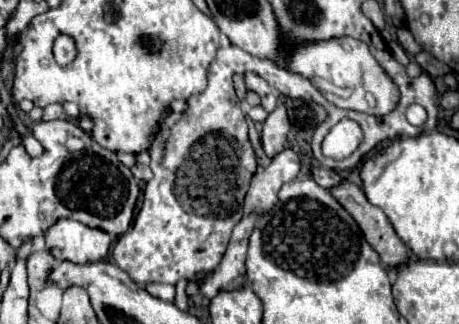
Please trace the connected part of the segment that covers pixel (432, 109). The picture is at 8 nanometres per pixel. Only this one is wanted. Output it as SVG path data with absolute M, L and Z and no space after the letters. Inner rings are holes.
M229 43L229 45L225 45L225 47L221 47L221 49L219 49L219 51L217 51L217 57L215 57L215 61L213 61L213 63L211 63L211 67L209 67L209 73L207 73L207 79L209 79L209 85L207 85L207 89L205 89L205 91L203 91L203 93L199 93L199 95L193 95L193 97L189 97L189 101L187 101L187 103L189 103L189 107L187 107L187 111L185 111L185 113L183 113L183 115L181 115L181 117L193 117L193 119L179 119L179 121L177 121L177 123L173 123L173 125L171 125L171 121L167 121L167 119L165 119L165 121L163 121L163 125L161 125L161 129L159 129L159 133L157 133L157 135L155 135L155 139L153 139L153 143L151 143L151 147L149 147L149 155L151 155L151 169L153 169L153 179L151 179L151 181L149 181L149 183L147 183L147 185L145 185L145 199L143 199L143 205L141 205L141 211L139 211L139 215L137 215L137 219L135 219L135 223L133 223L133 227L131 227L131 229L129 229L129 231L127 231L127 233L125 233L125 235L121 235L121 237L119 237L119 239L117 239L117 243L115 243L115 247L113 247L113 253L111 253L111 255L113 255L113 259L115 259L115 263L117 263L117 265L119 265L119 267L121 267L121 269L123 269L123 271L125 271L125 273L129 273L129 277L131 277L131 279L133 279L133 281L135 281L135 283L139 283L139 285L145 285L145 283L151 283L151 281L153 281L153 283L171 283L171 285L175 285L175 283L177 283L177 281L179 281L179 279L191 279L191 277L195 277L195 275L197 275L197 273L201 273L201 271L205 271L205 273L211 273L211 271L213 271L213 269L215 269L215 267L217 267L217 265L219 265L219 261L221 261L221 257L223 257L223 253L225 253L225 249L227 249L227 243L229 243L229 237L231 237L231 229L233 229L233 227L235 227L235 225L237 225L237 223L239 223L239 219L241 219L241 217L243 217L243 197L245 197L245 191L247 191L247 189L249 189L249 181L251 181L251 177L253 177L253 173L255 173L255 169L257 169L257 163L255 163L255 153L253 153L253 147L251 147L251 143L249 143L249 137L247 137L247 121L245 121L245 115L243 115L243 111L241 111L241 101L239 101L239 99L237 99L237 95L235 95L235 89L233 89L233 75L235 75L235 73L239 73L239 75L245 75L245 73L247 73L247 72L248 72L248 71L250 71L250 72L254 72L254 73L256 73L256 74L257 74L257 75L259 75L259 76L261 76L261 77L263 77L263 78L267 78L267 80L271 80L271 79L270 79L270 78L272 78L272 86L273 86L273 87L274 87L274 88L275 88L275 89L277 89L277 91L279 91L279 93L281 93L281 94L282 94L282 95L287 95L287 97L293 97L293 99L305 99L305 101L315 101L315 103L319 103L319 105L323 105L323 107L325 107L325 109L327 109L327 119L325 119L325 129L321 129L321 131L315 131L315 133L313 133L313 143L311 143L311 147L313 147L313 155L315 155L315 159L317 159L317 161L319 161L319 163L321 163L321 165L323 165L323 167L329 167L329 169L335 169L335 171L349 171L349 169L355 169L355 167L359 167L359 163L361 163L361 161L363 161L363 157L365 157L365 155L367 155L367 153L369 153L369 151L371 151L371 149L375 149L375 147L377 147L377 145L379 145L379 143L381 143L381 141L385 141L385 139L391 139L391 141L393 141L393 139L399 139L399 137L417 137L417 135L421 135L421 131L423 131L423 133L427 133L427 131L433 131L433 129L435 129L435 127L437 127L437 105L435 105L435 95L437 95L437 91L435 91L435 83L433 83L433 79L431 79L431 77L429 77L429 75L427 75L427 73L421 73L421 75L419 75L419 77L415 77L415 79L411 79L411 77L409 77L409 75L407 75L407 73L405 73L405 67L403 67L403 65L381 65L381 67L383 67L383 69L385 69L385 73L387 73L387 75L389 75L389 77L391 77L391 79L393 79L393 83L395 83L395 85L397 85L397 87L399 87L399 89L401 89L401 99L399 99L399 103L397 103L397 107L395 107L395 109L393 109L393 111L391 111L391 113L387 113L387 115L383 115L383 117L375 117L375 115L365 115L365 113L359 113L359 111L347 111L347 109L339 109L339 107L335 107L335 105L333 105L333 103L329 103L329 101L327 101L327 99L325 99L325 97L323 97L323 93L321 93L321 91L319 91L319 89L317 89L317 87L313 87L313 85L311 85L311 81L309 81L309 79L305 79L305 77L303 77L303 75L299 75L299 73L293 73L293 71L289 71L289 69L283 69L283 67L279 67L279 65L277 65L277 63L275 63L275 65L273 65L273 63L275 63L275 61L269 61L269 59L257 59L257 57L253 57L253 55L251 55L251 53L245 53L245 51L243 51L243 49L239 49L239 47L235 47L235 45L231 45L231 43ZM411 103L419 103L419 105L423 105L423 107L425 107L425 109L427 109L427 113L429 113L429 115L427 115L427 121L425 121L425 125L423 125L423 127L413 127L413 125L411 125L411 123L407 123L407 119L405 119L405 109L407 109L407 107L409 107L409 105L411 105ZM343 117L351 117L351 119L355 119L355 121L357 121L357 123L359 123L359 125L361 125L361 129L363 129L363 133L365 133L365 141L363 141L363 143L361 143L361 145L359 145L359 149L357 149L357 151L355 151L355 153L353 153L353 155L351 155L351 157L347 157L347 159L343 159L343 161L333 161L333 159L327 159L327 157L323 157L323 153L321 153L321 141L323 141L323 137L325 137L325 135L327 135L327 131L329 131L329 129L331 129L331 127L333 127L333 125L335 125L335 121L339 121L339 119L343 119ZM187 159L201 159L201 161L197 161L197 165L193 165L193 163L191 163L191 161L187 161ZM179 171L181 171L181 173L183 173L183 175L181 175L181 183L183 183L183 185L181 185L181 187L185 187L185 189L181 189L181 197L183 197L183 199L185 199L185 201L181 201L181 199L179 199L179 191L177 191L177 183L179 183L179 181L177 181L177 179L179 179Z

